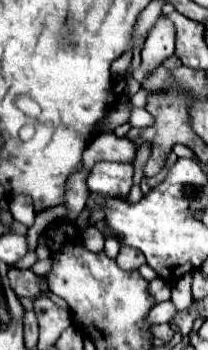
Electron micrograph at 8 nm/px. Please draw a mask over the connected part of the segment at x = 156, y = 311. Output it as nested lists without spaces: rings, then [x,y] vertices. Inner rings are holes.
[[[171,302],[167,304],[155,304],[149,314],[145,316],[145,322],[147,324],[163,324],[163,322],[169,322],[173,316],[175,316],[175,306]]]

